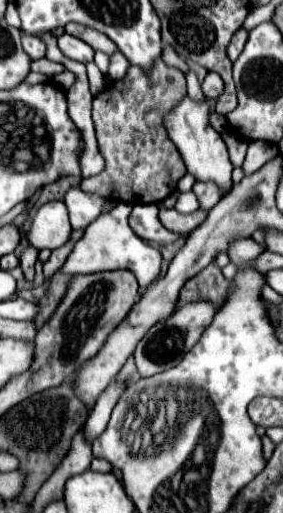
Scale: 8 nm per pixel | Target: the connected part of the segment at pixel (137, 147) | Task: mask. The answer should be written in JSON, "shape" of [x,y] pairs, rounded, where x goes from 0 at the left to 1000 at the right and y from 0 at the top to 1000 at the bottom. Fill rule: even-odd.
{"shape":[[[555,117],[527,144],[463,129],[449,152],[378,164],[329,195],[329,242],[378,324],[357,339],[293,347],[293,370],[449,398],[555,398],[611,378],[625,351],[654,343],[661,331],[633,292],[611,285],[597,261],[583,261],[576,226],[597,222],[654,183],[647,140],[597,133],[576,117]]]}

